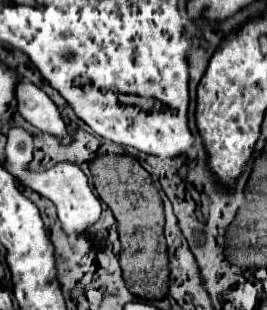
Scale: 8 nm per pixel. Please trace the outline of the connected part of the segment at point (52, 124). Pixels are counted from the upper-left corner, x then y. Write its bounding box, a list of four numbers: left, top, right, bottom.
[17,82,73,144]

